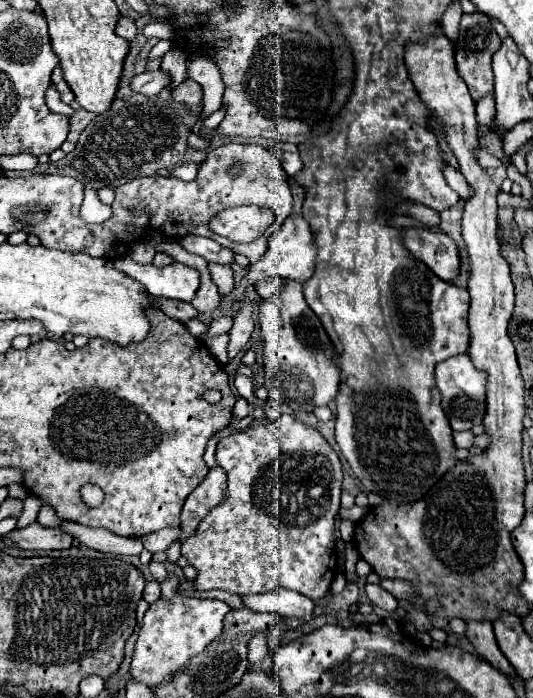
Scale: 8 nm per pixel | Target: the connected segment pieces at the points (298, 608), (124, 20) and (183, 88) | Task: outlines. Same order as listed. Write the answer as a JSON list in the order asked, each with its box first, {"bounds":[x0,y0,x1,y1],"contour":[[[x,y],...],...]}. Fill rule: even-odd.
[{"bounds":[244,591,316,621],"contour":[[[270,591],[262,595],[244,597],[244,603],[252,611],[274,611],[280,617],[294,617],[302,621],[312,621],[316,603],[296,591]]]},{"bounds":[116,17,136,41],"contour":[[[120,17],[118,25],[116,25],[116,35],[120,35],[126,41],[132,41],[136,37],[136,25],[134,25],[134,21],[128,19],[128,17]]]},{"bounds":[172,79,202,117],"contour":[[[184,79],[182,85],[178,85],[176,89],[172,89],[172,99],[186,105],[186,109],[194,115],[194,117],[202,117],[202,87],[192,81],[192,79]]]}]

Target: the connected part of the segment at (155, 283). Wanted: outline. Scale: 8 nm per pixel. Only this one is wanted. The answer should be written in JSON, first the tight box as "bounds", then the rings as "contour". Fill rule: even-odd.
{"bounds":[114,257,200,301],"contour":[[[124,257],[118,259],[114,267],[130,275],[132,279],[140,281],[152,297],[190,301],[200,287],[198,269],[176,261],[164,267],[154,267],[154,265],[138,265],[130,257]]]}

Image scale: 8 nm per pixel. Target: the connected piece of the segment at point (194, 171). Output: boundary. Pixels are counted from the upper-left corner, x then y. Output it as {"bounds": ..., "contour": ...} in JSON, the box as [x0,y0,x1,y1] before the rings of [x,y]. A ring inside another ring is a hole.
{"bounds":[172,163,198,181],"contour":[[[182,163],[172,169],[172,175],[184,181],[192,181],[198,175],[198,165],[196,163]]]}

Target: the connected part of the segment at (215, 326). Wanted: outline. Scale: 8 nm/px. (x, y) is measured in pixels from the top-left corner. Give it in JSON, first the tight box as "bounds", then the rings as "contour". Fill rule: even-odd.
{"bounds":[204,316,233,340],"contour":[[[222,316],[217,319],[214,319],[211,324],[208,326],[208,331],[204,335],[204,339],[207,340],[214,336],[218,336],[224,333],[228,333],[233,326],[233,318],[230,316]]]}

